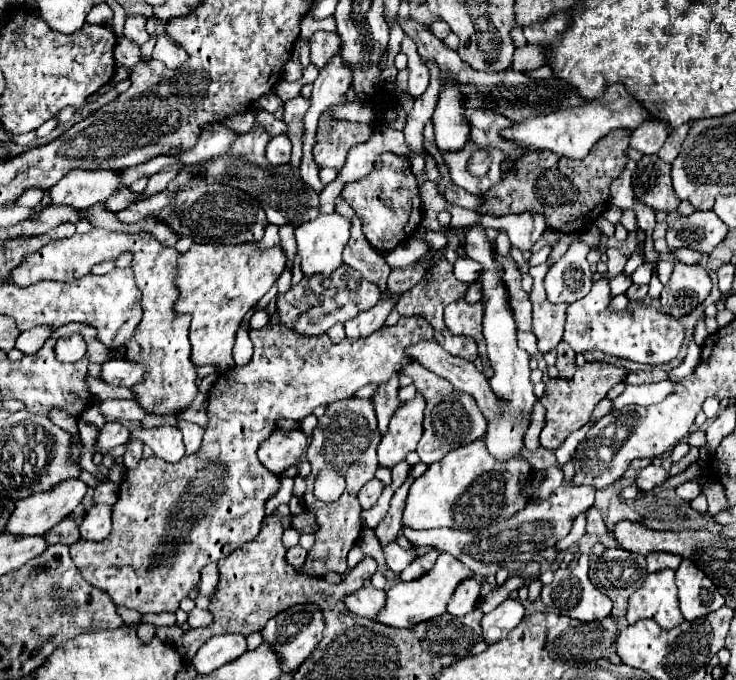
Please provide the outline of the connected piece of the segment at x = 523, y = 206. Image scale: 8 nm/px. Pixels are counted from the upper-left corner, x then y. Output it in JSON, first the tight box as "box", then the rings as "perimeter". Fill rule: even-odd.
{"box":[481,129,629,235],"perimeter":[[[619,129],[597,141],[591,153],[581,161],[557,157],[557,153],[549,151],[531,151],[517,161],[515,171],[505,173],[503,181],[491,187],[491,191],[485,195],[485,205],[481,207],[481,213],[541,213],[549,229],[565,235],[581,235],[605,211],[609,201],[609,185],[621,175],[629,161],[625,155],[627,147],[629,131]]]}

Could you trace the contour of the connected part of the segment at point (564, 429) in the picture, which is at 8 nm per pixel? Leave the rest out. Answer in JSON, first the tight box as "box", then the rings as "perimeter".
{"box":[539,361,629,449],"perimeter":[[[593,361],[593,363],[585,363],[583,367],[579,367],[577,373],[573,375],[573,379],[565,381],[561,377],[553,377],[553,379],[549,377],[545,381],[547,383],[545,395],[539,399],[547,409],[547,423],[539,437],[541,445],[545,449],[557,449],[573,431],[581,429],[591,419],[595,405],[609,393],[611,387],[615,387],[619,381],[623,381],[627,377],[627,373],[629,371],[623,367]]]}

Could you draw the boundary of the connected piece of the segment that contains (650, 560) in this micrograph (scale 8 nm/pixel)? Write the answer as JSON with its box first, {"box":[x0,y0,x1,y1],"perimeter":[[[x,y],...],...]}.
{"box":[647,553,681,573],"perimeter":[[[649,553],[647,557],[647,571],[653,573],[653,571],[661,571],[661,569],[677,569],[681,565],[681,557],[677,555],[671,555],[671,553]]]}

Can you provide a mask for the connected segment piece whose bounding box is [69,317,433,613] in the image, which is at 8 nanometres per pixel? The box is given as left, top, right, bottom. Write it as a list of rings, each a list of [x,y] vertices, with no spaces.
[[[401,317],[391,327],[381,327],[369,337],[349,341],[347,337],[333,345],[329,335],[301,337],[285,329],[285,325],[265,325],[263,329],[251,329],[249,337],[255,345],[251,363],[233,367],[219,375],[213,389],[209,391],[207,427],[201,449],[193,455],[181,457],[177,463],[165,463],[159,457],[147,457],[137,463],[135,469],[125,473],[119,489],[119,499],[113,505],[113,531],[103,541],[79,539],[73,543],[71,557],[83,577],[105,589],[115,605],[135,609],[139,613],[175,613],[179,601],[187,597],[197,585],[201,569],[207,563],[217,563],[237,547],[245,545],[261,531],[265,517],[265,503],[277,493],[279,477],[273,473],[257,471],[257,447],[265,441],[277,419],[303,421],[319,405],[331,405],[339,399],[349,399],[357,389],[371,383],[385,383],[389,377],[401,375],[405,365],[413,363],[405,351],[409,345],[433,339],[433,327],[425,317]]]

